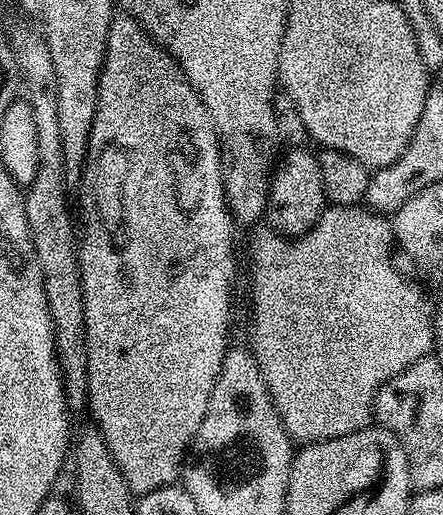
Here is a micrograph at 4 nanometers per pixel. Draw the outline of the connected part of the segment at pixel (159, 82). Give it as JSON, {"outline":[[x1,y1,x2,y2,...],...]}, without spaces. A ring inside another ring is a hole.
{"outline":[[118,17,111,22,108,41,106,42,106,60,102,62,102,72,98,78,98,104,96,105,96,117,92,121,92,133,90,134,90,149,88,159,88,179,94,182,94,191,86,187,79,197,78,203,82,206,82,219,80,215,80,238,78,241,78,264,82,274,82,292,84,293,84,321,86,322,86,348,88,349,88,375,90,377,90,397,88,400,89,414,94,414,93,422,98,428,98,432,104,437,116,465,124,473,128,481,131,492,135,496,141,497,149,491,155,491,161,487,169,487,179,478,180,468,184,463,184,456,187,454,190,442,200,429,200,421,204,421,204,413,208,409,208,401,212,397,212,389,216,385,216,377,222,368,222,362,228,350,226,334,230,331,230,298,234,295,234,274,238,271,238,263,234,260,234,230,236,224,234,216,230,214,230,207,226,204,226,190,222,184,222,153,220,150,220,140,218,131,214,128,212,117,200,101,196,89,186,80,186,74,178,67,178,62,172,56,166,54,163,47,158,46,141,27,138,22,129,17]]}

